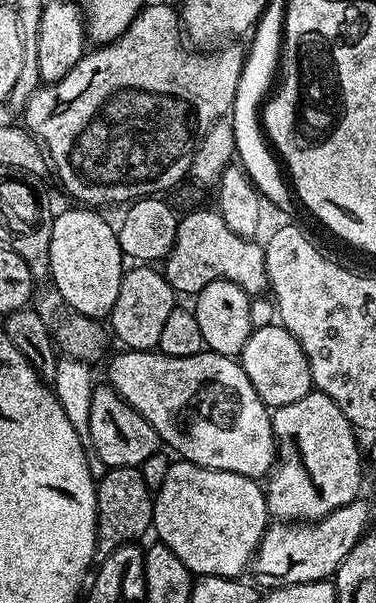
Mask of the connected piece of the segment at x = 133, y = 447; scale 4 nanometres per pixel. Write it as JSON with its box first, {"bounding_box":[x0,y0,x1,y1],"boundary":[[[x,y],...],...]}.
{"bounding_box":[88,385,160,468],"boundary":[[[109,385],[95,386],[88,427],[89,446],[93,454],[106,463],[107,468],[141,468],[142,463],[148,461],[148,457],[159,454],[160,440],[156,429],[152,429],[152,425],[148,425],[146,418],[136,409],[129,407]]]}

